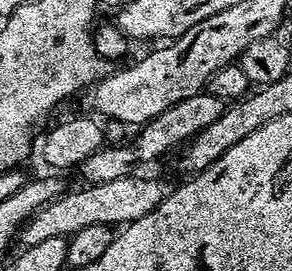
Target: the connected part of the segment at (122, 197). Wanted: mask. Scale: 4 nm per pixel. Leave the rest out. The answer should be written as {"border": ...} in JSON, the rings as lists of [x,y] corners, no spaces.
{"border":[[[135,175],[114,178],[114,182],[102,182],[101,184],[88,184],[77,192],[71,190],[44,204],[33,212],[29,220],[25,220],[18,229],[18,240],[24,248],[38,246],[38,242],[46,242],[46,238],[65,238],[73,236],[82,226],[91,224],[111,224],[123,226],[131,224],[133,220],[142,218],[146,214],[155,212],[156,208],[171,193],[174,187],[173,181],[168,180],[136,180]]]}

